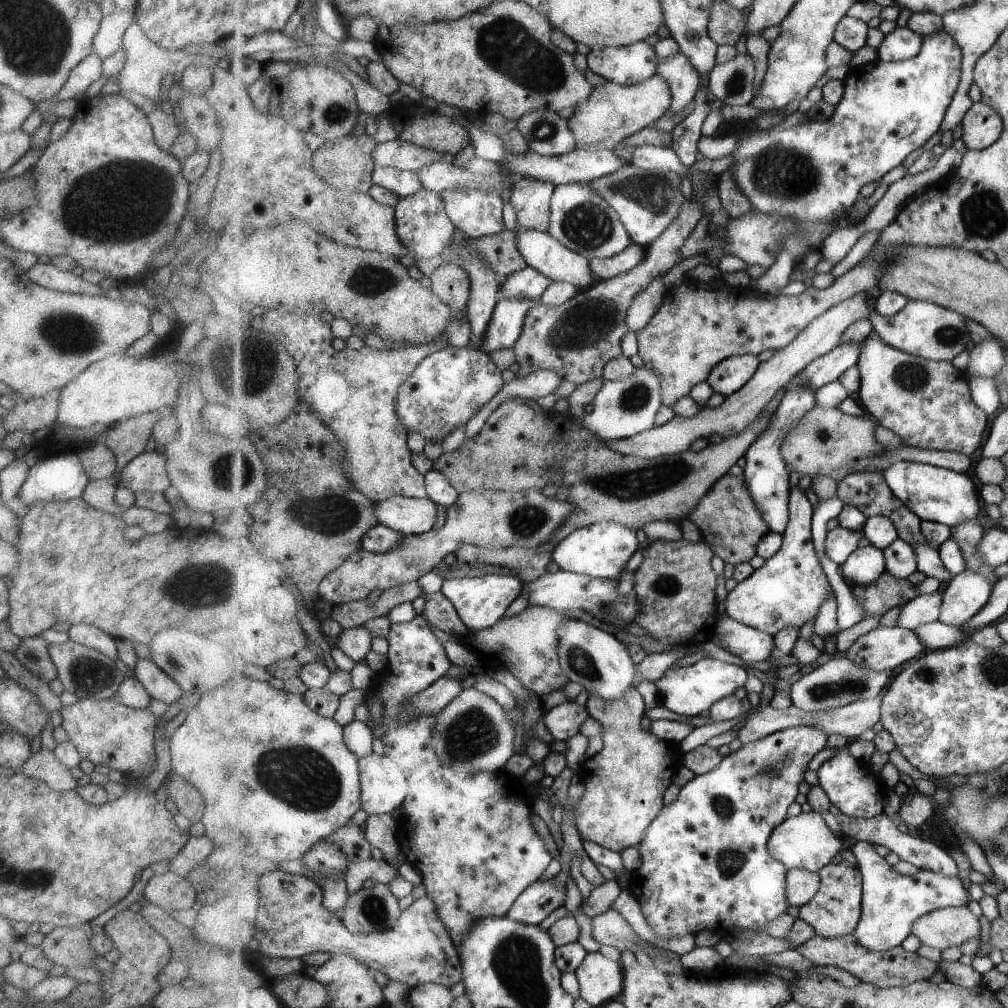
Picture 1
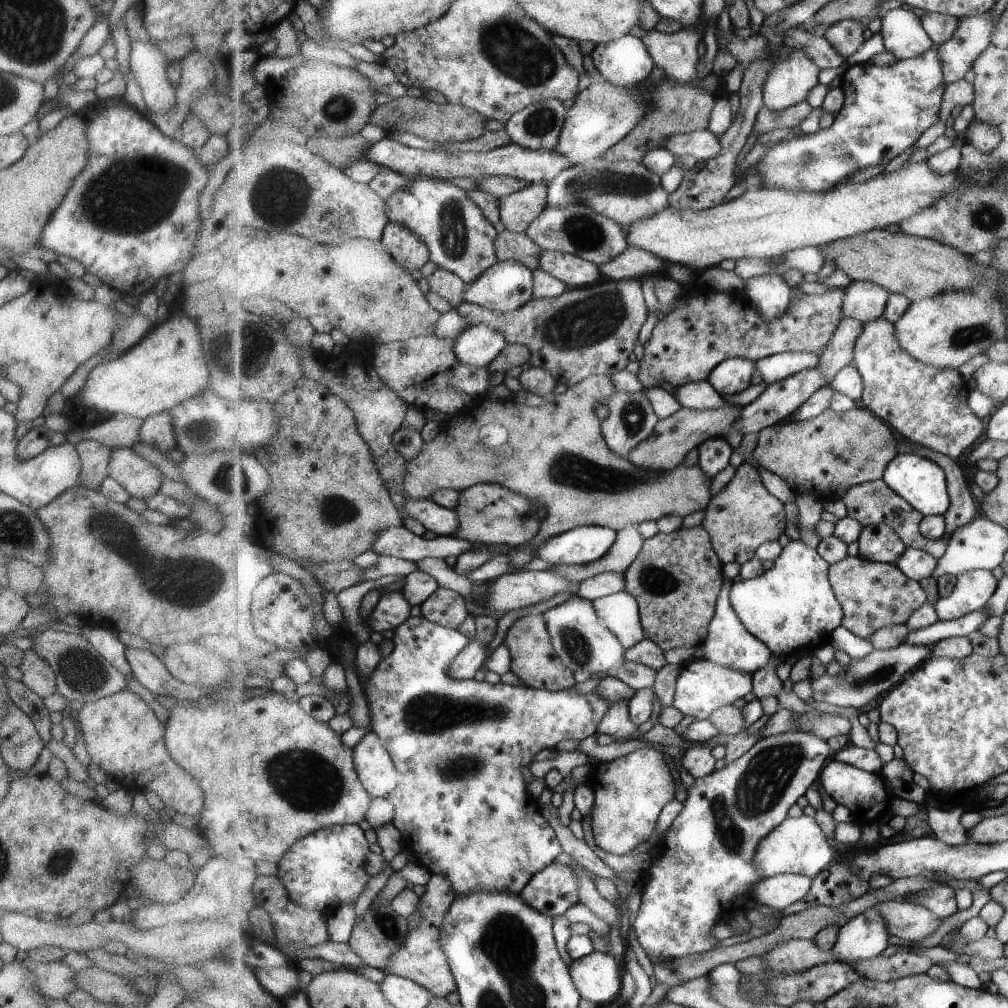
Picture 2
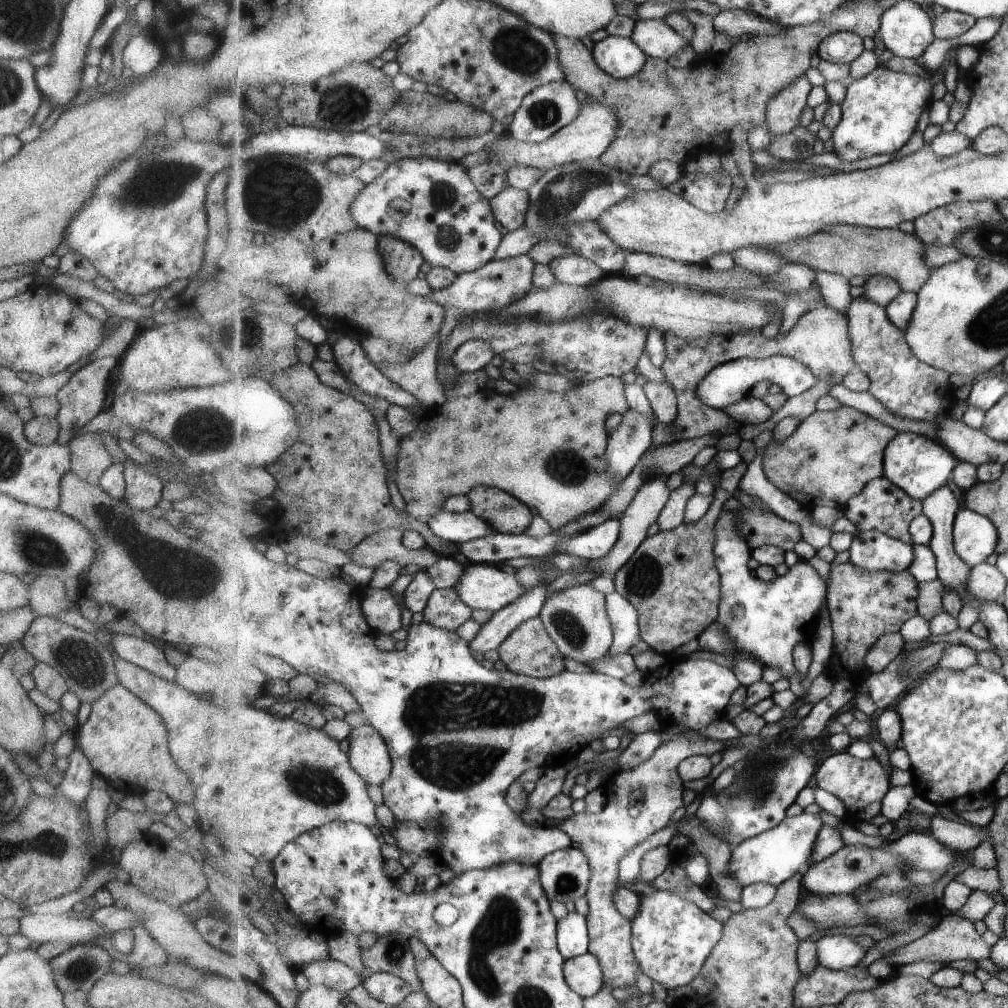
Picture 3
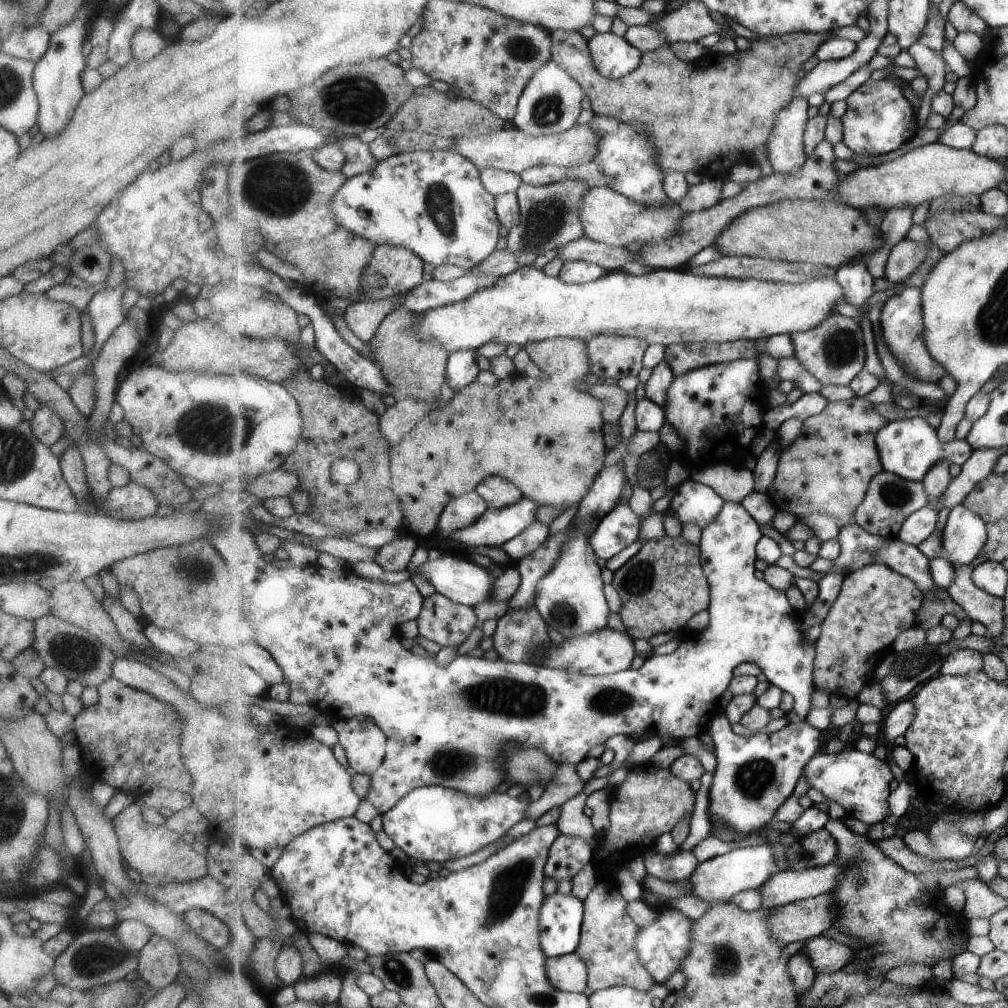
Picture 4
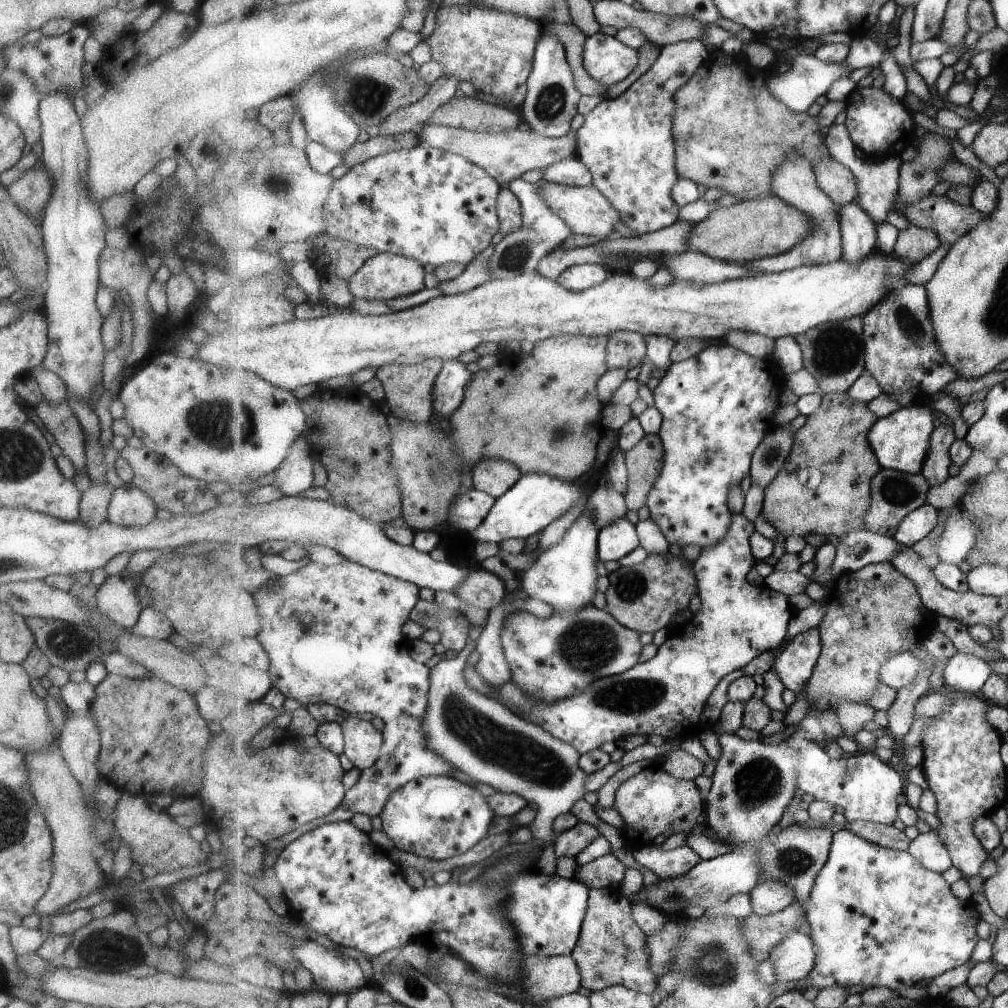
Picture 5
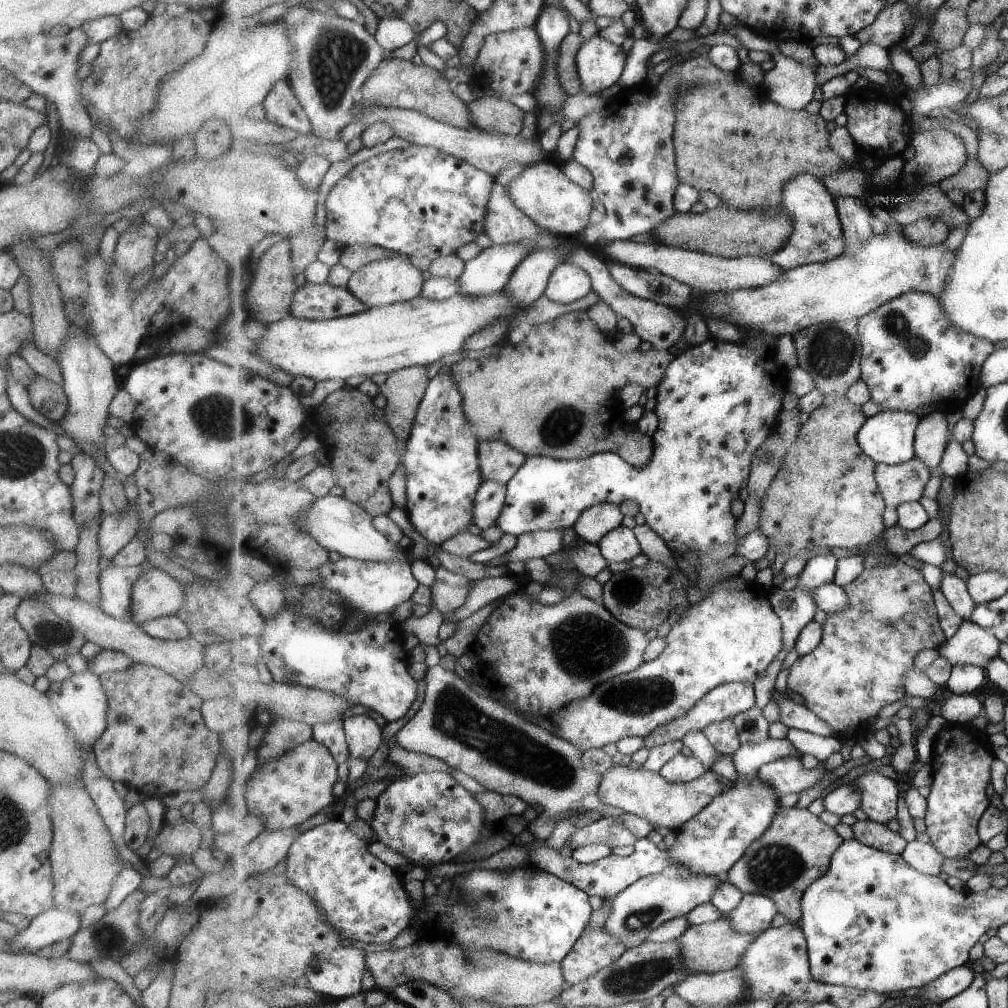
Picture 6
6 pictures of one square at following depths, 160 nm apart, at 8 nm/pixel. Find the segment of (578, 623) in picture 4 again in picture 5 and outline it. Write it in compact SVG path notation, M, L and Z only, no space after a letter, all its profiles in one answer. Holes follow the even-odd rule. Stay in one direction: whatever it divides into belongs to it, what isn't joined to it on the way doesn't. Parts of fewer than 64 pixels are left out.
M592 511L583 512L572 524L563 540L538 556L537 561L522 574L521 587L529 596L551 604L555 613L574 613L577 609L593 605L598 590L597 560L600 528Z

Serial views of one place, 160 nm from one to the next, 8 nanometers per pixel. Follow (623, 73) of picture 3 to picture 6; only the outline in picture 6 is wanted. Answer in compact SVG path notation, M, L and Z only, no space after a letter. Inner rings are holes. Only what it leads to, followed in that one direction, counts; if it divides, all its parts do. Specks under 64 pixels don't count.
M597 35L585 41L576 59L583 91L595 95L620 82L628 54L621 46Z

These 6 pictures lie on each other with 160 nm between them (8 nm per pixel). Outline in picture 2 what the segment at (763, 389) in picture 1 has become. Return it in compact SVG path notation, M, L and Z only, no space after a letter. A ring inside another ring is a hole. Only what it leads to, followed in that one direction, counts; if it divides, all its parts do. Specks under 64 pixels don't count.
M852 281L845 293L843 316L853 317L862 323L884 317L890 293L871 281ZM728 405L722 409L695 410L683 407L675 414L667 418L660 419L652 435L647 438L641 446L632 451L630 459L638 467L652 469L653 471L669 471L678 467L685 456L697 448L706 439L715 436L726 436L731 432L733 423L742 415L743 407Z

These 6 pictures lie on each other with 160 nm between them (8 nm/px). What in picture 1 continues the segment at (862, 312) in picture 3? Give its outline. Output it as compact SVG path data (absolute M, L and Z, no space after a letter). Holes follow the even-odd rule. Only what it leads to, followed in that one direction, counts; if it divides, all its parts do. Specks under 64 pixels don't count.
M873 331L862 344L857 366L862 376L862 387L856 397L879 426L891 429L907 446L957 451L971 456L977 448L984 445L992 418L975 402L967 372L955 368L951 361L932 361L909 354L889 346L880 334Z

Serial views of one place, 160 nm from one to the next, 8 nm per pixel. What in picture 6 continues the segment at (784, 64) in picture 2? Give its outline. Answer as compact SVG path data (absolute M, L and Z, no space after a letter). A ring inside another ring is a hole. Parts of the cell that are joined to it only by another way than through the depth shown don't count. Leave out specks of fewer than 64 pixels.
M811 174L799 175L784 186L783 193L782 209L794 216L795 231L781 250L771 254L775 264L791 270L801 265L831 260L849 250L849 238L836 198L822 180Z

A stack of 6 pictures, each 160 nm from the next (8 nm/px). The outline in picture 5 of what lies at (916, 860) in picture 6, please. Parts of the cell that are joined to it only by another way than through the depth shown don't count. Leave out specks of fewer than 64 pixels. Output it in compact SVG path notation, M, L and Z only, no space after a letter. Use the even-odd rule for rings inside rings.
M931 829L928 833L921 833L911 841L909 851L918 858L929 870L943 874L954 866L949 849L942 841L938 832Z

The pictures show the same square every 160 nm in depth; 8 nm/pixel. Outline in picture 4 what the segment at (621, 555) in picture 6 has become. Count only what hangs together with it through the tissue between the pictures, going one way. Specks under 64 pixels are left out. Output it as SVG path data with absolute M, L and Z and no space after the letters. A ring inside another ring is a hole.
M625 481L622 496L626 495L625 503L617 505L600 524L600 528L592 536L591 544L597 556L609 560L619 554L629 544L641 538L640 516L629 504L633 496L631 484Z

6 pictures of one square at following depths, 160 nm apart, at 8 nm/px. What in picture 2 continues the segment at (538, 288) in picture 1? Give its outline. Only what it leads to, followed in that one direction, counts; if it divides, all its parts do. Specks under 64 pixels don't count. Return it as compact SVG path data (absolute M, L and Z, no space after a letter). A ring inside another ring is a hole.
M497 261L488 266L478 279L466 283L464 302L473 303L492 311L509 312L521 308L534 298L535 273L517 261Z

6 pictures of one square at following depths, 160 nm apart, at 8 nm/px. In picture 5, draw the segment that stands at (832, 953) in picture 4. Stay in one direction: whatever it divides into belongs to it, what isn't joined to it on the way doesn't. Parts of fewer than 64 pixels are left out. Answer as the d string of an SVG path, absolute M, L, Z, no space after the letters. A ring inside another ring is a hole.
M793 931L766 953L764 960L773 964L777 981L797 982L816 965L816 946L811 936Z

